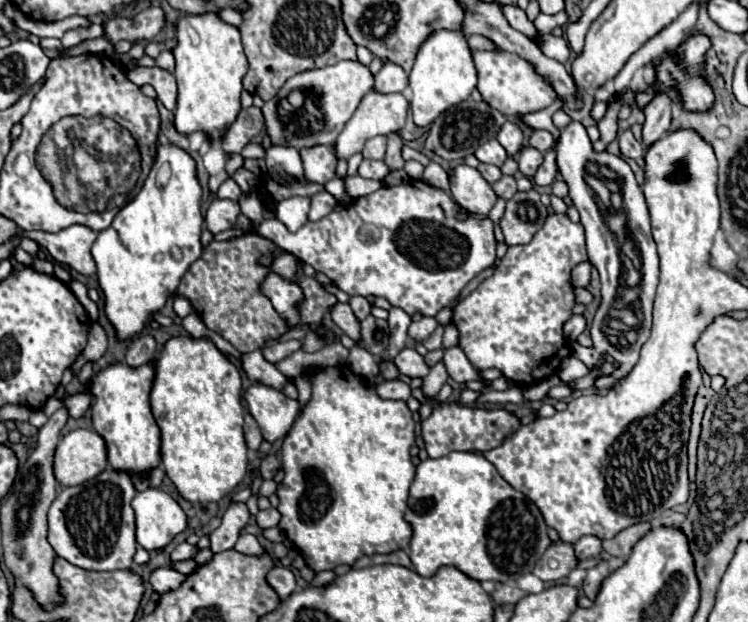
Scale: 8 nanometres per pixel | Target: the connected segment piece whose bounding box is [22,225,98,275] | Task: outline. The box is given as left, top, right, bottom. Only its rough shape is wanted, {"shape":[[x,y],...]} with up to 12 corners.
{"shape":[[84,225],[58,233],[22,231],[52,259],[94,275],[90,247],[98,237]]}

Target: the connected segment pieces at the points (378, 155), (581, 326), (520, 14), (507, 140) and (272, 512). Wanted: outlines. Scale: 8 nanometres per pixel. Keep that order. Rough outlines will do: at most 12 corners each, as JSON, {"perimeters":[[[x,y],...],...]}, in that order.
{"perimeters":[[[386,137],[368,139],[362,149],[366,159],[384,159]],[[584,315],[574,317],[564,325],[564,335],[574,341],[586,329]],[[506,5],[508,23],[532,41],[538,31],[520,7]],[[506,121],[496,139],[510,157],[524,143],[518,123]],[[274,507],[260,511],[256,523],[260,529],[276,527],[280,513]]]}

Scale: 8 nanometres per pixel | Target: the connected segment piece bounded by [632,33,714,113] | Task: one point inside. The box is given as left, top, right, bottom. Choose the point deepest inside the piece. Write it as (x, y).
(682, 68)

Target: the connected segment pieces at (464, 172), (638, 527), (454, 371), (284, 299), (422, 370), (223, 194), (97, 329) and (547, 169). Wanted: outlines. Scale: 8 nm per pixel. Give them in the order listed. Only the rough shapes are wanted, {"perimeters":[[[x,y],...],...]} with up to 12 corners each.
{"perimeters":[[[468,165],[450,173],[460,207],[488,215],[498,199],[490,183]],[[650,523],[626,527],[602,541],[608,555],[628,557],[632,547],[652,529]],[[460,347],[444,351],[444,365],[456,383],[480,380],[480,376],[470,365]],[[270,273],[262,293],[274,309],[298,325],[296,303],[302,299],[298,285]],[[410,347],[402,349],[394,365],[402,375],[424,379],[430,367]],[[232,177],[220,185],[218,197],[238,201],[242,191]],[[97,322],[90,326],[86,349],[74,361],[84,365],[106,351],[106,333]],[[554,151],[544,155],[534,183],[540,187],[552,185],[558,173]]]}

